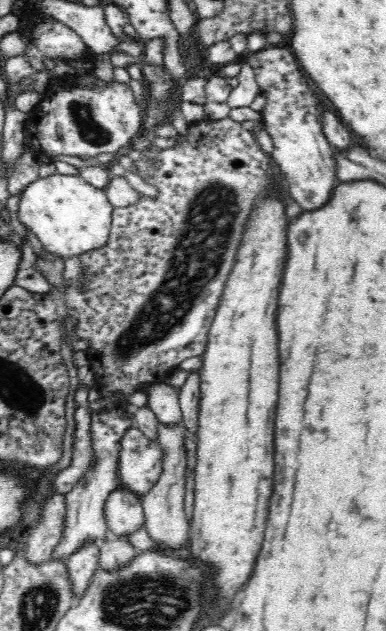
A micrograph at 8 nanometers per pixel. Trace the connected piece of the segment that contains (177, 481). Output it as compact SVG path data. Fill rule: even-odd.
M160 423L158 426L158 442L162 445L165 452L165 464L163 466L164 472L160 476L160 480L156 483L156 486L152 487L141 499L141 505L145 514L145 530L149 534L150 539L156 543L155 546L161 546L162 548L168 548L170 550L183 549L189 545L189 530L190 521L184 513L184 492L186 492L186 480L185 480L185 469L186 469L186 450L184 449L190 444L188 438L187 429L180 425L164 425Z

